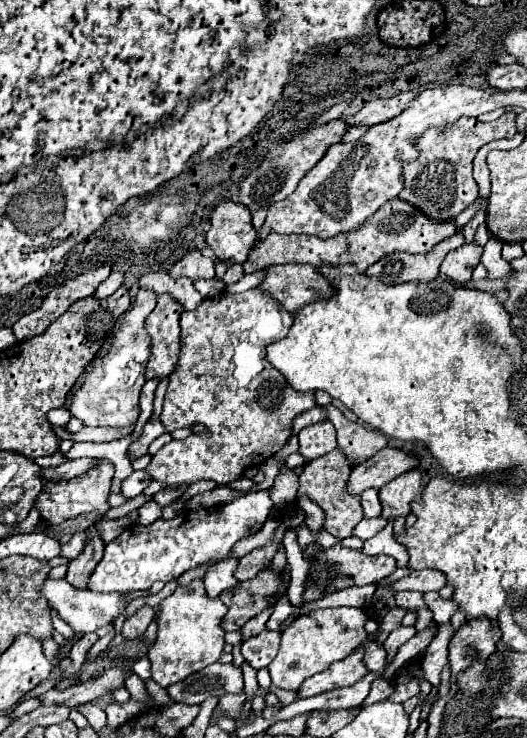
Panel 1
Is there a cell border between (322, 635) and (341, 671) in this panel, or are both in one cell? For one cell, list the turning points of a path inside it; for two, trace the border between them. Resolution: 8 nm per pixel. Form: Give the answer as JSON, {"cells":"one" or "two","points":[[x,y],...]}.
{"cells":"two","points":[[297,691],[302,682],[311,678],[314,674],[319,674],[329,669],[331,665],[334,665],[334,662],[342,661],[361,645]]}

